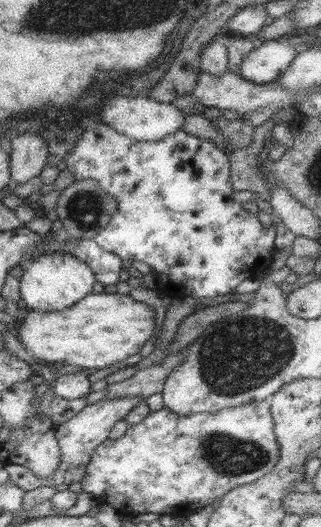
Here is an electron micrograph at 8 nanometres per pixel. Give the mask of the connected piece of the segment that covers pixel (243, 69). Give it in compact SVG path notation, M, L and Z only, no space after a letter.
M273 40L264 41L259 48L253 48L241 62L239 67L239 75L249 82L255 82L255 84L267 84L274 82L275 79L279 78L281 74L287 70L287 67L291 65L291 61L295 59L295 42L292 40Z

